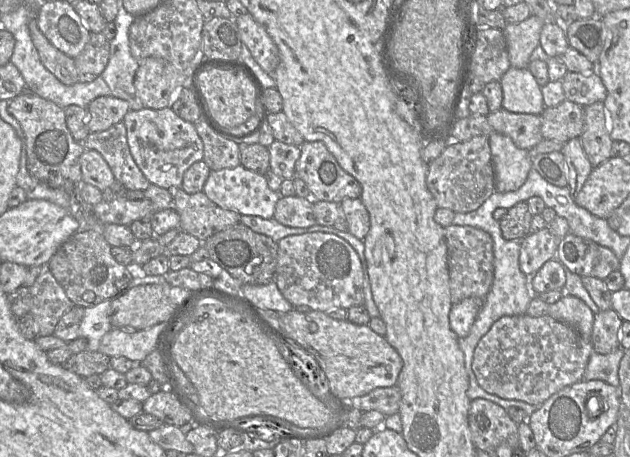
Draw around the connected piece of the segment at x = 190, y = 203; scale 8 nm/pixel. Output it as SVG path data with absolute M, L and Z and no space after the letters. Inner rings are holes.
M181 187L172 191L173 204L170 208L179 214L181 231L200 241L205 241L216 232L240 221L238 212L222 209L202 191L189 194Z

